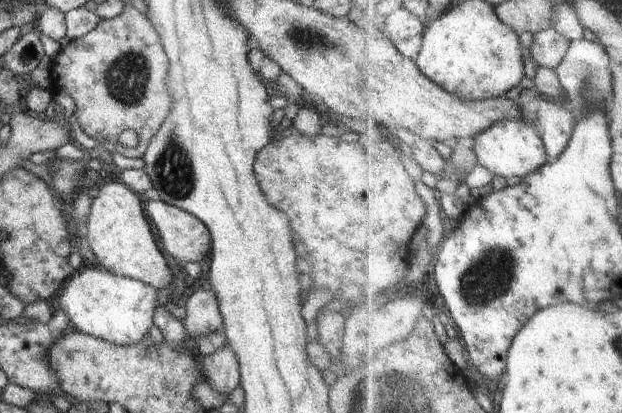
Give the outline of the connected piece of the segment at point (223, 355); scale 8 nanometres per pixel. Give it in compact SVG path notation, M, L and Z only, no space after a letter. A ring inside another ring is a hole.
M227 340L222 347L218 347L218 351L205 356L200 369L204 375L205 383L212 385L214 389L218 389L222 393L230 395L239 385L240 365L238 365L238 357Z

